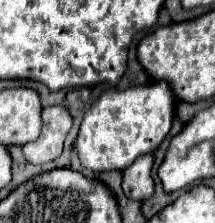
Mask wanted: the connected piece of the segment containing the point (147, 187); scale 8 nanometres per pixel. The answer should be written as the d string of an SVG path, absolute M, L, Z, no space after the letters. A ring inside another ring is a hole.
M146 154L146 156L140 156L138 160L134 160L134 164L122 172L122 176L124 176L122 190L128 198L144 202L154 196L152 164L154 164L154 156Z

